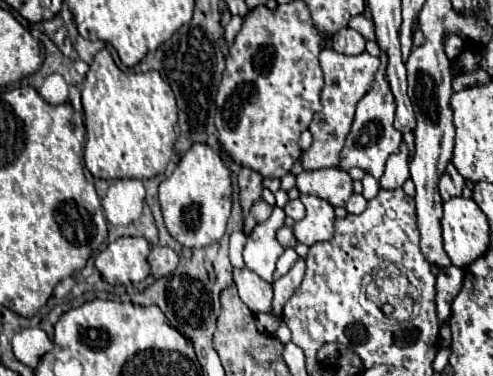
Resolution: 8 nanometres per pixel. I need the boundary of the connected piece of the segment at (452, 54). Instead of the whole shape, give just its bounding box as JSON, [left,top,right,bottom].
[443,33,467,63]

